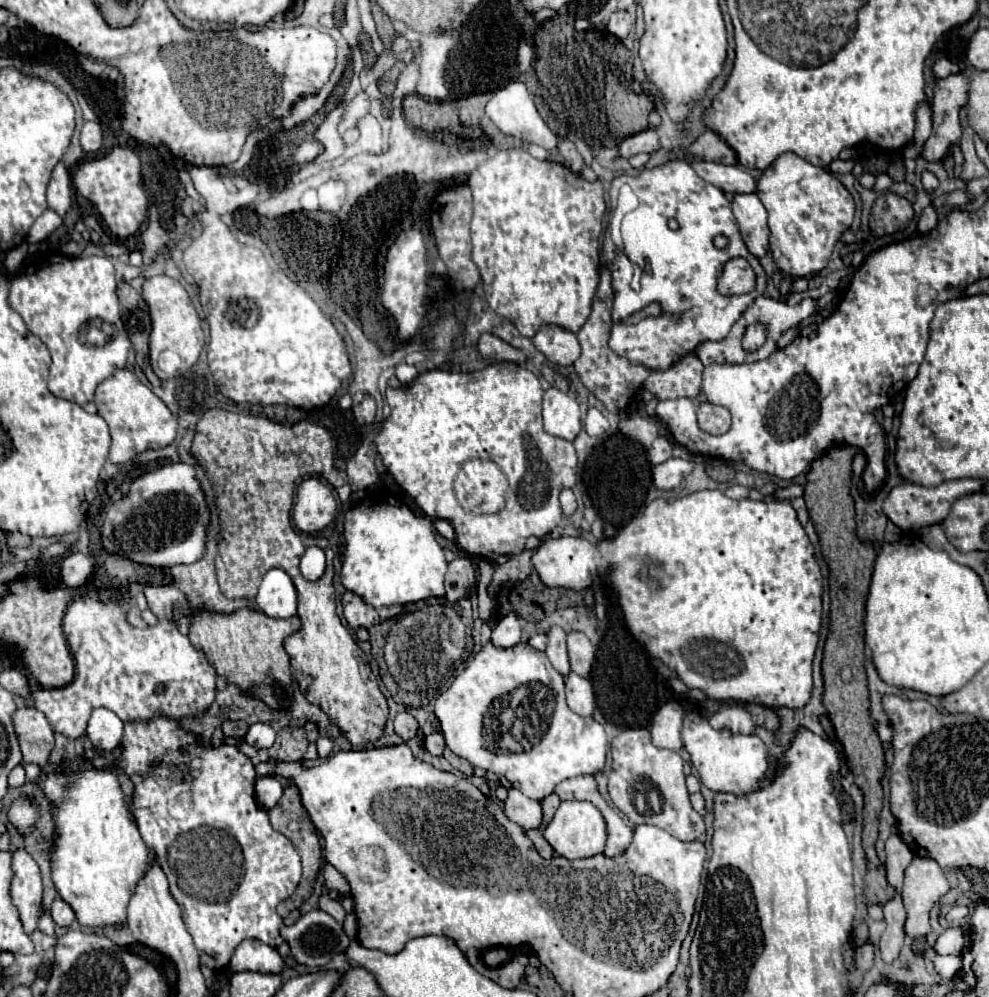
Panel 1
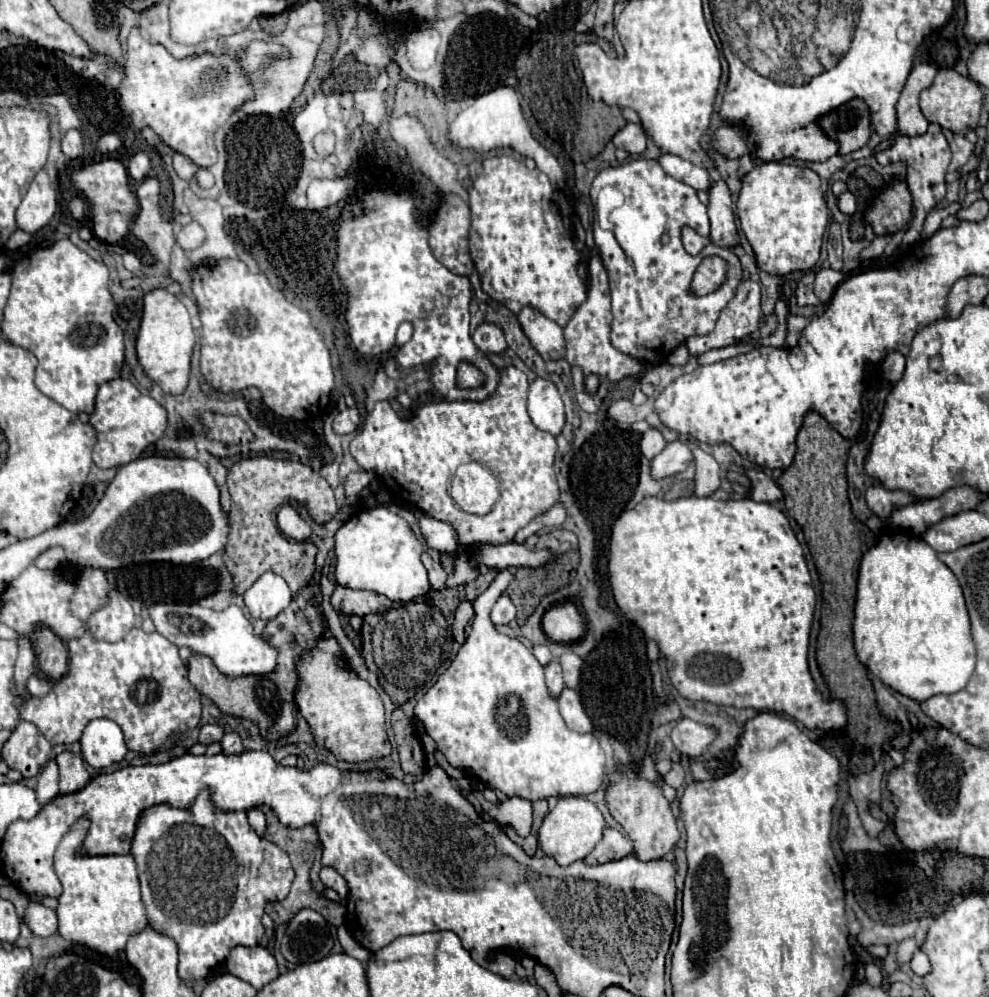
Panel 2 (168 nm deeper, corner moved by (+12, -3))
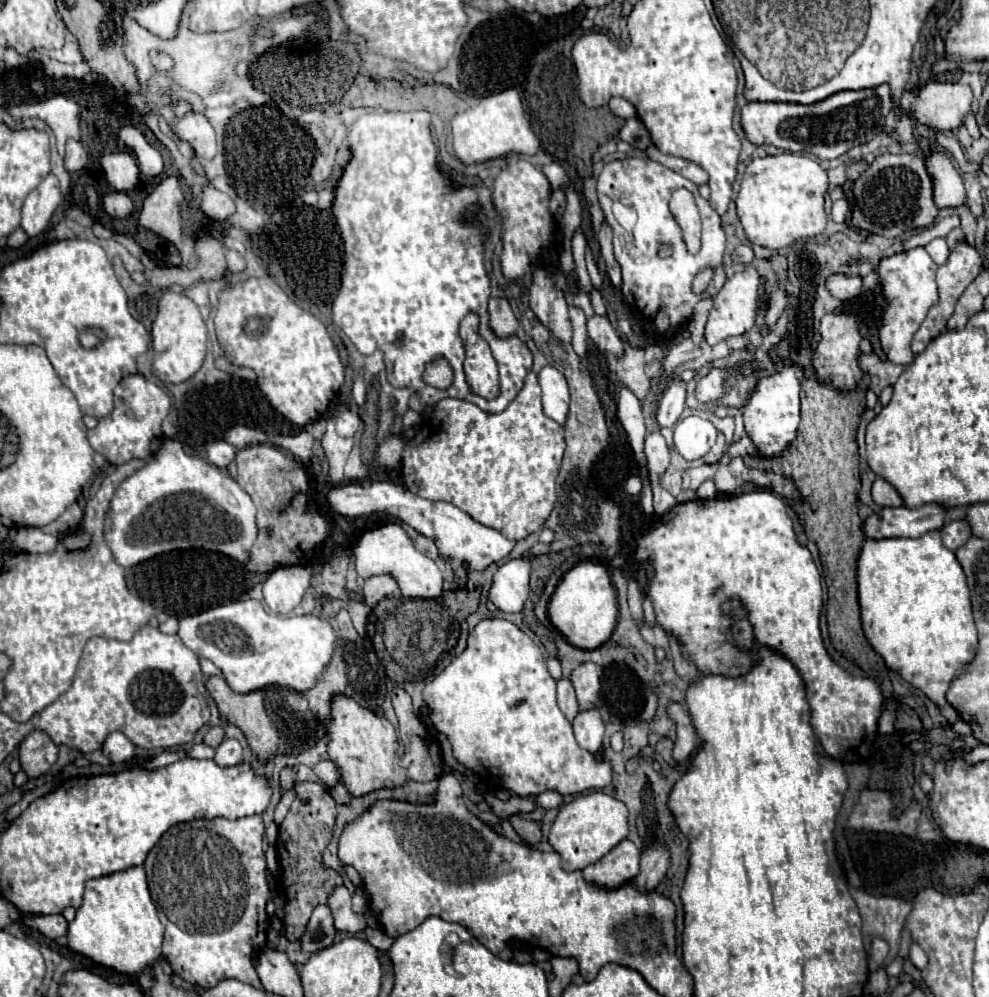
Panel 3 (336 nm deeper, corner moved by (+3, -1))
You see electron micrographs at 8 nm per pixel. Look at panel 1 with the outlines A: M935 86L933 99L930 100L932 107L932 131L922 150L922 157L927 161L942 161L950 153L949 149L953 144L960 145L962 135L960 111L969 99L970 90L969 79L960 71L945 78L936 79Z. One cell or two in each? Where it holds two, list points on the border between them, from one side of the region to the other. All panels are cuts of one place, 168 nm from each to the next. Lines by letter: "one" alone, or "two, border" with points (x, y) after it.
A: one

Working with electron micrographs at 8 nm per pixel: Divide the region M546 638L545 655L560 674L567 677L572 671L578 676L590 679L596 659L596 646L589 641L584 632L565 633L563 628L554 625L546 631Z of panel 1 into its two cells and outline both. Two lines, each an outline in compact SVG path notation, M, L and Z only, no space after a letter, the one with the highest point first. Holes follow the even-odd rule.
M551 626L546 631L545 655L551 661L551 665L557 669L560 674L567 677L570 672L570 663L566 648L566 633L559 626Z
M572 631L566 633L566 648L570 671L590 679L592 666L596 659L596 646L589 641L584 632Z

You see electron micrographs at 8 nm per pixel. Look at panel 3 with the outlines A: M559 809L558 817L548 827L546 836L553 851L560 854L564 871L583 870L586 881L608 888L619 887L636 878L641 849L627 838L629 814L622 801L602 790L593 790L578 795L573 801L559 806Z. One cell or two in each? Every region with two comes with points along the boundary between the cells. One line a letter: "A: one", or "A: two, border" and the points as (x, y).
A: two, border (626, 838), (622, 838), (601, 857), (587, 864), (582, 869)

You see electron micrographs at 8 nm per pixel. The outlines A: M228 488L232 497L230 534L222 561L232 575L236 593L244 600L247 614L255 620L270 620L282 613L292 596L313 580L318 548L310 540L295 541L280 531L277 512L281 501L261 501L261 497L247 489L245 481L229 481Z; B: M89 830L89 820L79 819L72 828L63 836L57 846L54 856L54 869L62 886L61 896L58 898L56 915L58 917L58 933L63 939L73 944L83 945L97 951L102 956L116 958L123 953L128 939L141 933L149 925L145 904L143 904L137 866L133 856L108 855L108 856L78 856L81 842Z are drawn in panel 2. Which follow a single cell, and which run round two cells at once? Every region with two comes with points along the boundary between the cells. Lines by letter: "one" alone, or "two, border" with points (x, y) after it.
A: two, border (292, 595), (287, 583), (276, 572), (272, 572), (269, 569), (242, 596)
B: one

